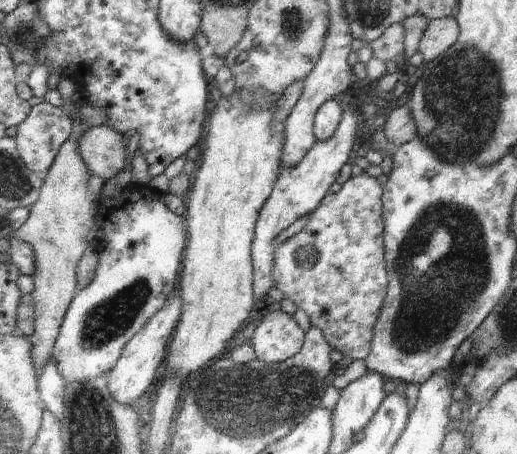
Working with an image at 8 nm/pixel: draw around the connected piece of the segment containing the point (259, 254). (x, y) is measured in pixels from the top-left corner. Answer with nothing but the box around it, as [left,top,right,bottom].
[251,100,359,298]

